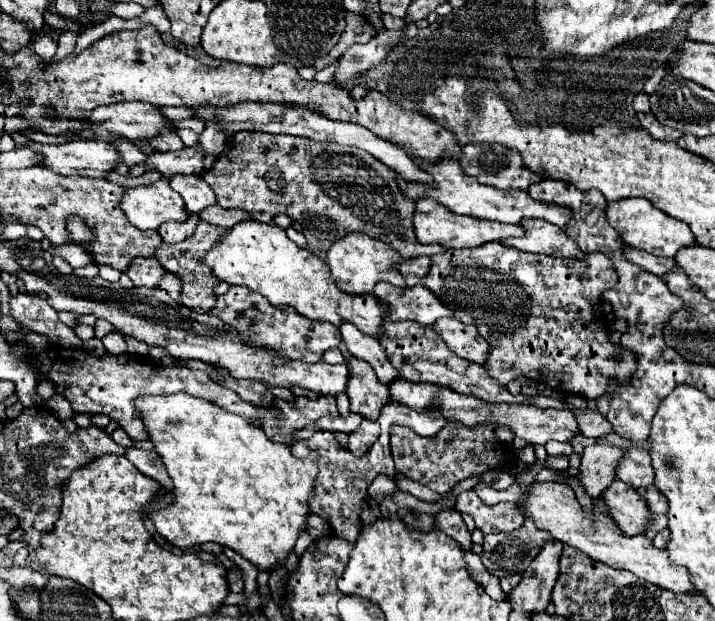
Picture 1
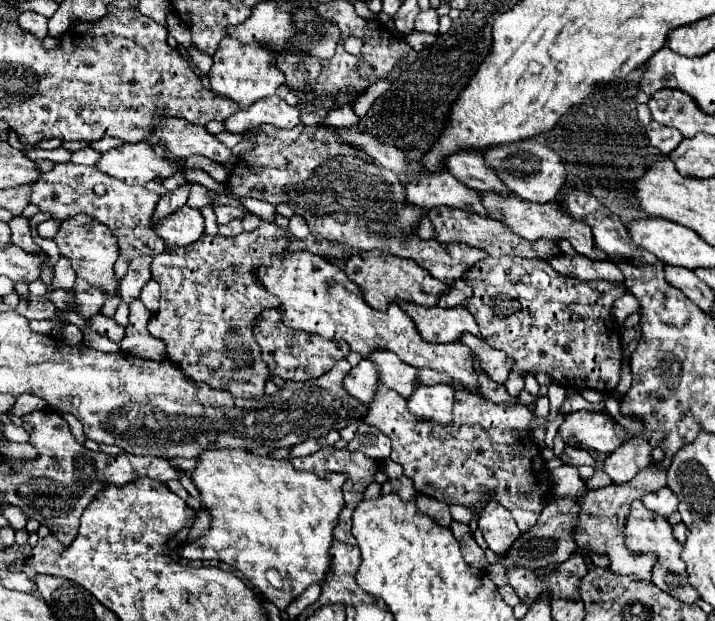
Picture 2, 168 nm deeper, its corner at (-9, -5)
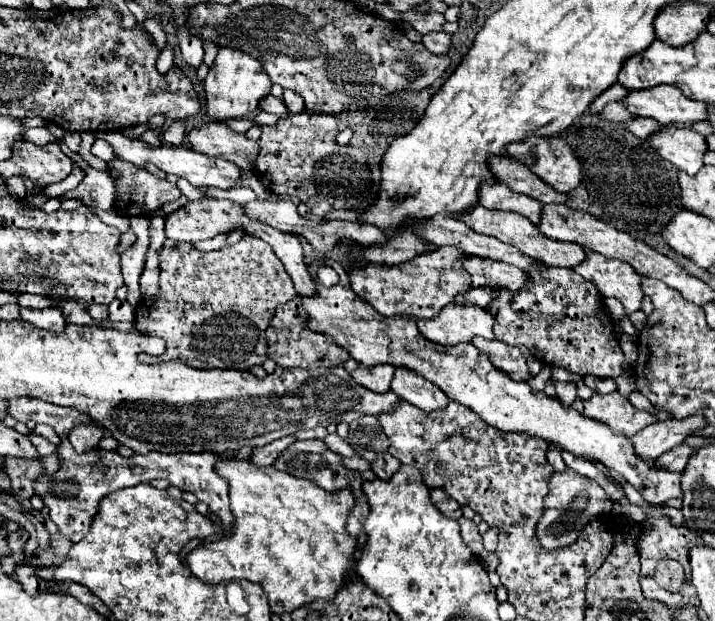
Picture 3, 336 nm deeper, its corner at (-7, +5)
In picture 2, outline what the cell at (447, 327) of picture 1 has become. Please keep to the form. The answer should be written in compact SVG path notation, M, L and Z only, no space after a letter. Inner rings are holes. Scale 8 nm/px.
M461 335L459 343L467 345L473 355L477 355L477 363L481 363L481 367L485 367L485 373L497 381L497 383L505 383L511 367L513 367L513 359L509 359L503 351L493 349L485 339L475 337L475 335Z

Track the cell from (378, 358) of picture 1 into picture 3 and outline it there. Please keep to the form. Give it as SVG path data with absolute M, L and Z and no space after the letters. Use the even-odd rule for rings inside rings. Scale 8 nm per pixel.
M395 369L395 379L391 383L391 391L397 393L399 397L403 397L407 403L423 409L425 413L437 411L437 409L445 409L447 407L447 395L431 385L431 381L409 373L409 369Z

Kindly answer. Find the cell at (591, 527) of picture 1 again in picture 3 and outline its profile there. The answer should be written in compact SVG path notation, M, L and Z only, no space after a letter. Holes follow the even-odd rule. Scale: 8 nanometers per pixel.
M679 445L679 447L671 449L669 453L657 457L657 461L659 461L659 465L663 465L665 469L669 469L673 473L683 473L683 469L687 467L687 461L689 461L689 457L693 453L695 453L695 447L691 447L691 445Z

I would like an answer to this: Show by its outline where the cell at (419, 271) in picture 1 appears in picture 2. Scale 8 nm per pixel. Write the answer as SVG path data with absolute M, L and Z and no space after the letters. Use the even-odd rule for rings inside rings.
M457 281L457 283L449 285L449 291L445 291L445 295L441 295L437 305L439 307L455 307L455 305L463 305L463 301L469 297L471 297L471 287L465 281Z

